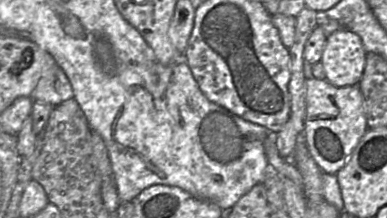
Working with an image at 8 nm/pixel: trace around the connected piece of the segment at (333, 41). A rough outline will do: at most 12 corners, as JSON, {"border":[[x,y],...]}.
{"border":[[356,33],[328,34],[320,60],[336,87],[357,86],[366,56]]}

